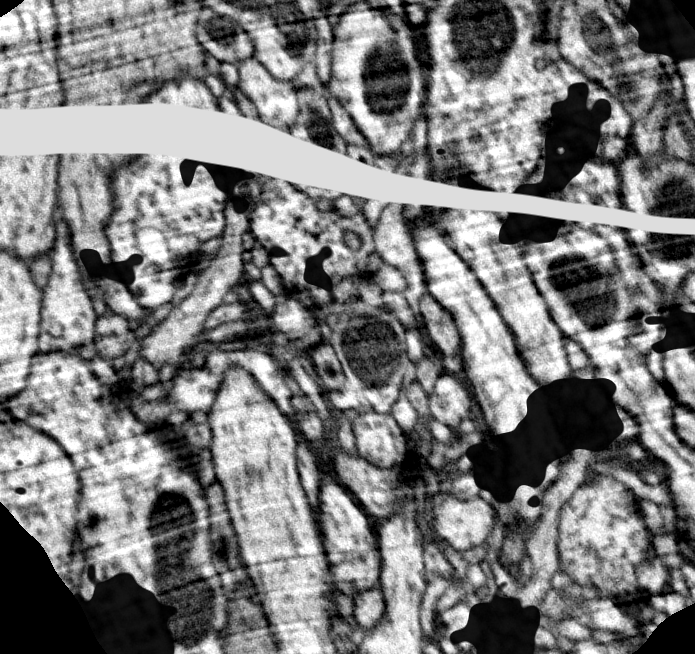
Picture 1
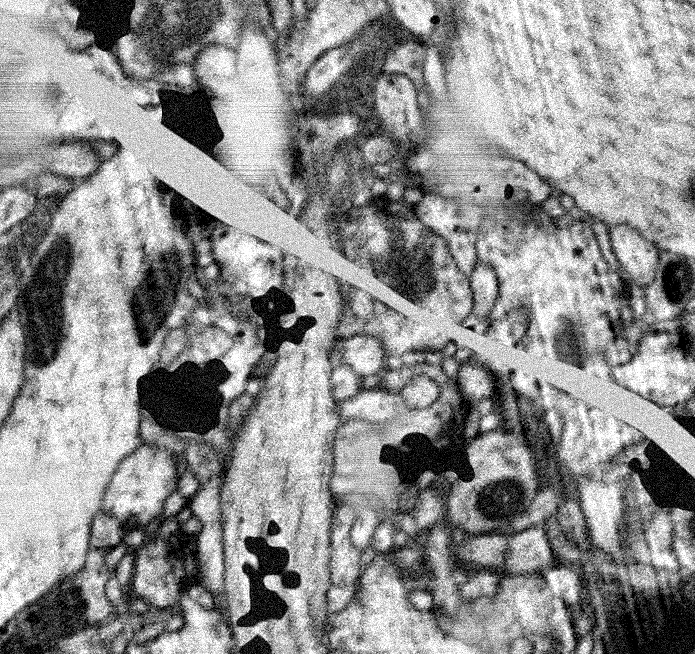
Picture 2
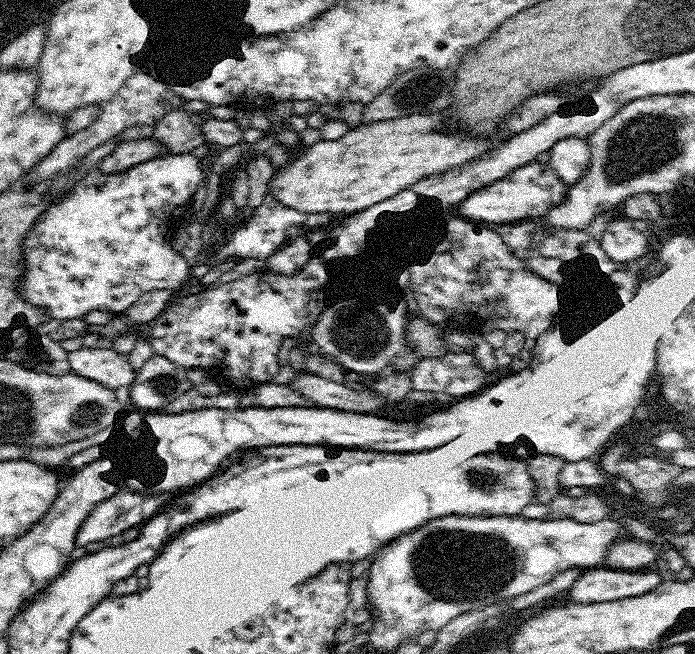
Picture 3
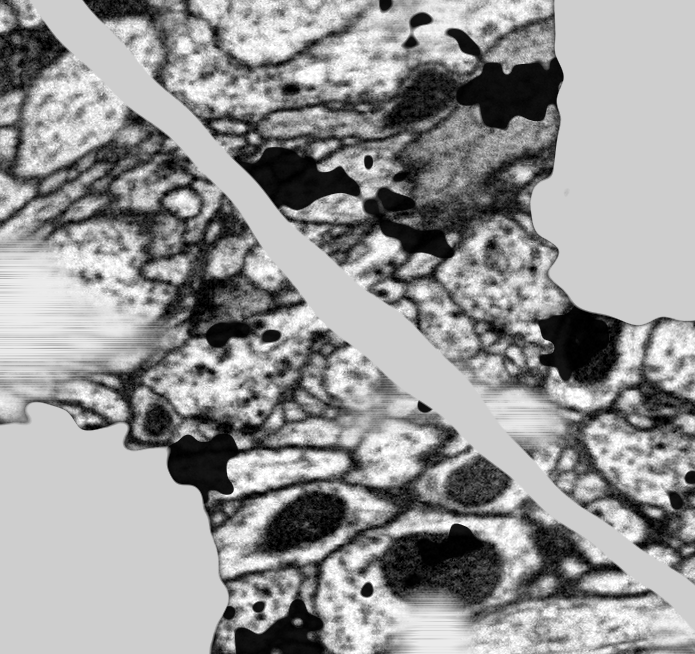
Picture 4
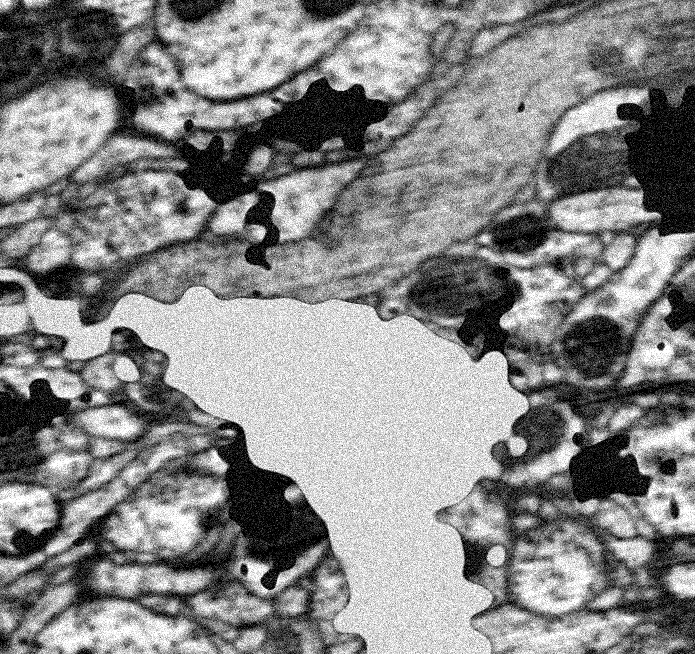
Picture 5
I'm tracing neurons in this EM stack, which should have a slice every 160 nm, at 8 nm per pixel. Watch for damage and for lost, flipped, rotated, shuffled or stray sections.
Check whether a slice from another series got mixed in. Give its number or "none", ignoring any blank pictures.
2

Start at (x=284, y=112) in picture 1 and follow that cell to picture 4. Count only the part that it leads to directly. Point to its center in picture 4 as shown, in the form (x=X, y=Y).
(x=104, y=402)

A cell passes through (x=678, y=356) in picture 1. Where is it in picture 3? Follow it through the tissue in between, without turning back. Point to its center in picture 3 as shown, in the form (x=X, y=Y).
(x=599, y=585)

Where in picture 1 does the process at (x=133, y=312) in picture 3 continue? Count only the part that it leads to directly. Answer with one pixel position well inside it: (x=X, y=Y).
(x=176, y=334)

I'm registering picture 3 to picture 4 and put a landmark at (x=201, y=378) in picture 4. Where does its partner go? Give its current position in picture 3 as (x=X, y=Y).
(x=201, y=339)

